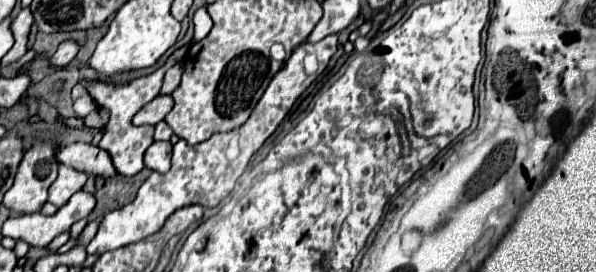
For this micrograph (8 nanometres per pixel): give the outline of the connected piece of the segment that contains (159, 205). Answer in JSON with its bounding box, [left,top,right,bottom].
[87,35,337,255]

